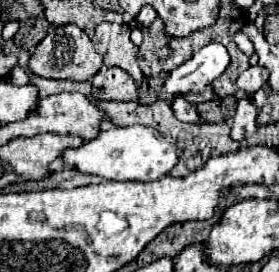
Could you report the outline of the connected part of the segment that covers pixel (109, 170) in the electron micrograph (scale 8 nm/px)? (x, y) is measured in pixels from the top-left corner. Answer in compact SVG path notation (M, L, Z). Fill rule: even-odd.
M144 125L102 129L98 137L84 141L76 149L66 149L62 159L80 173L98 175L114 181L156 181L162 179L178 163L178 147L162 137L156 129Z

